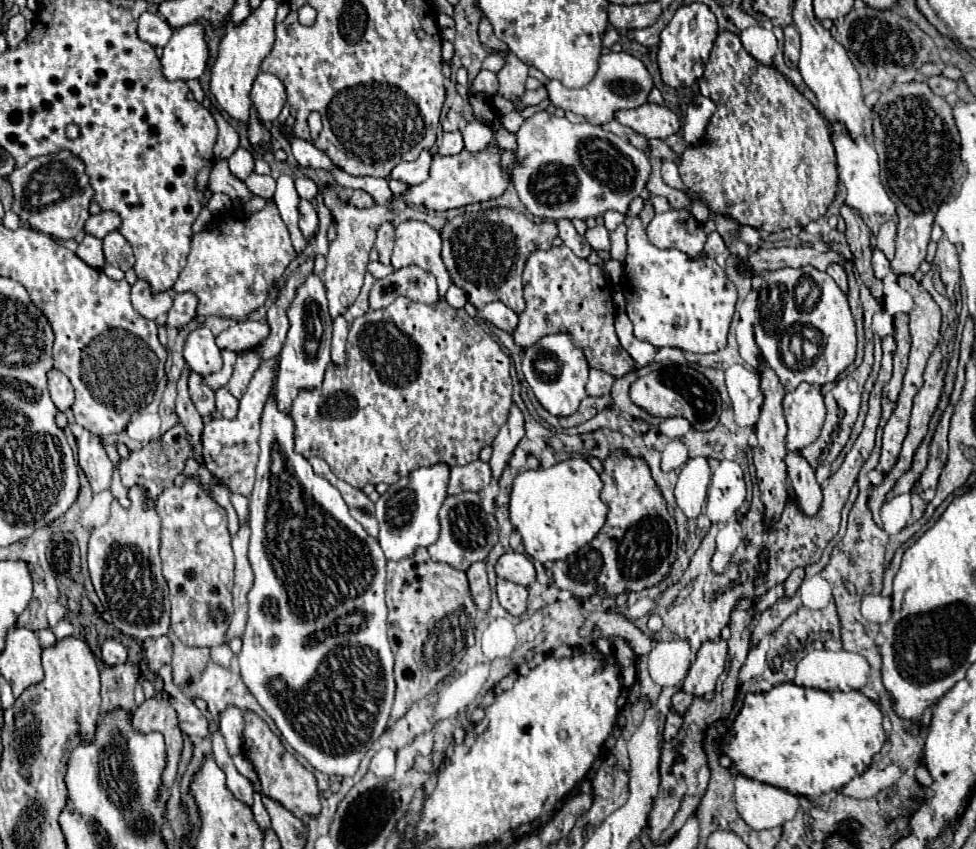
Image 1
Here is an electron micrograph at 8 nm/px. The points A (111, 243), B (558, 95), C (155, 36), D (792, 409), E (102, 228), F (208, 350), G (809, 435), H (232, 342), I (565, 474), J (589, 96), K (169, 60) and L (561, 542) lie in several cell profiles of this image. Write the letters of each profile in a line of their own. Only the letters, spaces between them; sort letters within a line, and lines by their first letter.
A
B J
C
D G
E
F
H
I L
K

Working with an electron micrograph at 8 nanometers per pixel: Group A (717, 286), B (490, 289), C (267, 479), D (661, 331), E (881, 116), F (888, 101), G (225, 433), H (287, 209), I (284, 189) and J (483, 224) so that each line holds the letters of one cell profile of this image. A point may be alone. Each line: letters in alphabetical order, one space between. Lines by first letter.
A D
B J
C
E F
G
H I

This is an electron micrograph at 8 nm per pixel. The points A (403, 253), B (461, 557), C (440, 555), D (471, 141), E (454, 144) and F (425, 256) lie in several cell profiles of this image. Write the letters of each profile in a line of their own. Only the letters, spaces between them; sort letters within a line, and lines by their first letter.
A F
B C
D
E

